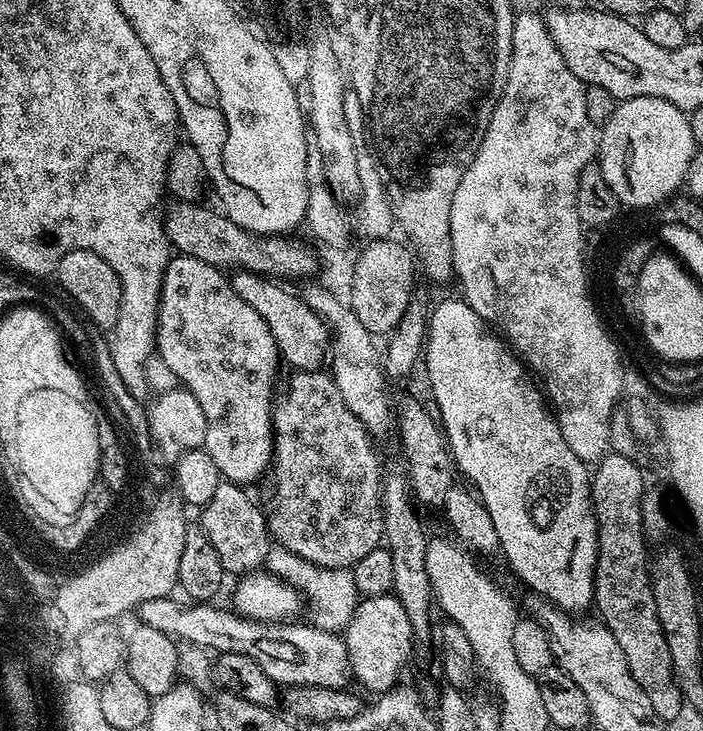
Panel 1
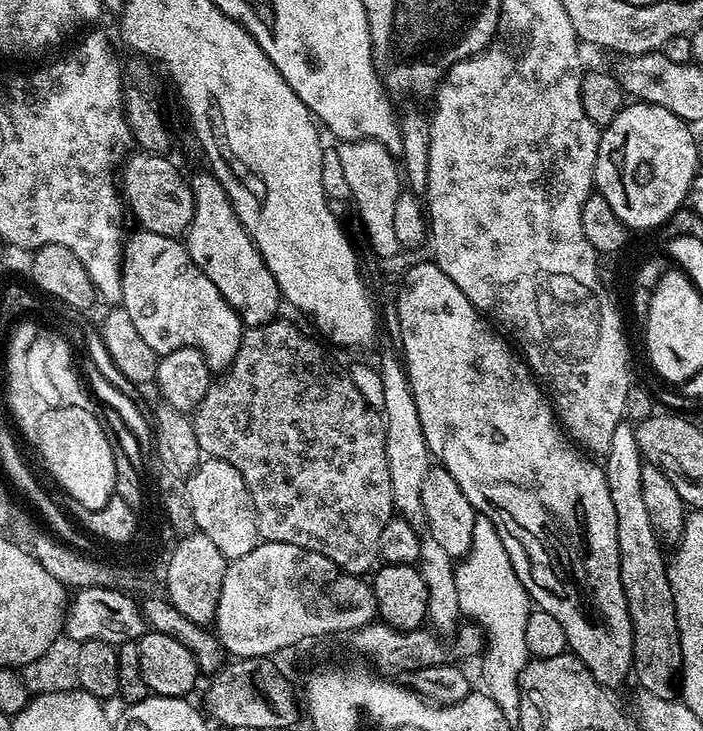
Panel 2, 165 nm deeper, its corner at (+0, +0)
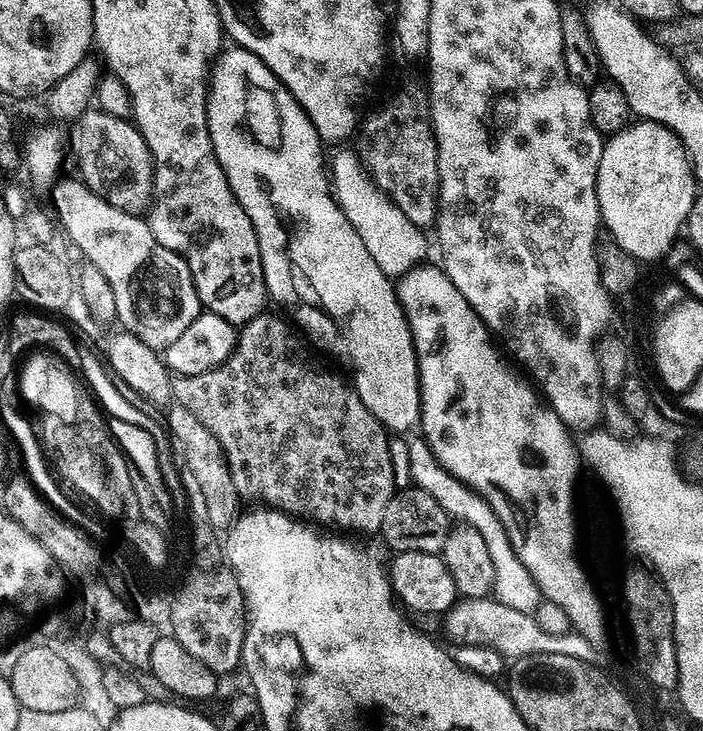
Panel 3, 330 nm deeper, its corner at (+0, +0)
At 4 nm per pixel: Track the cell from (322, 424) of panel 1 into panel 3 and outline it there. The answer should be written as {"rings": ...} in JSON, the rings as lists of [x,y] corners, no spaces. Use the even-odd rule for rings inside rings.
{"rings":[[[268,315],[255,316],[253,320],[243,325],[236,342],[236,351],[228,355],[228,359],[221,362],[217,368],[211,368],[193,376],[176,376],[172,381],[173,401],[181,404],[186,410],[190,410],[190,414],[194,414],[194,418],[198,418],[198,422],[202,422],[202,426],[206,426],[206,430],[210,430],[210,434],[218,438],[224,457],[228,459],[236,492],[245,501],[261,500],[262,503],[269,504],[267,507],[277,513],[287,514],[292,518],[301,516],[300,520],[304,522],[317,520],[320,524],[329,524],[330,527],[341,528],[344,532],[379,533],[382,526],[382,514],[386,514],[386,502],[390,502],[390,498],[398,490],[396,468],[392,465],[392,444],[388,441],[390,439],[388,429],[378,422],[378,418],[374,418],[374,414],[370,414],[370,410],[366,410],[362,398],[345,377],[344,381],[342,377],[335,376],[330,369],[323,368],[312,357],[313,349],[305,343],[299,331],[293,328],[292,332],[291,326],[282,317]]]}

